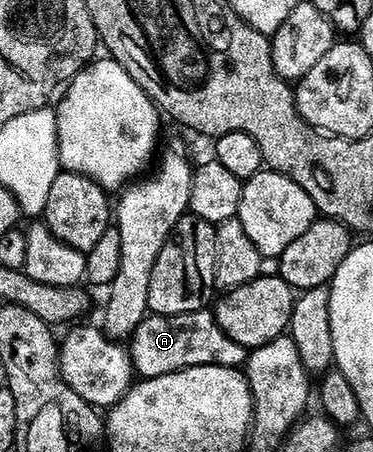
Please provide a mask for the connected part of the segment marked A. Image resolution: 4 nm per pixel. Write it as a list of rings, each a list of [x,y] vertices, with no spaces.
[[[200,308],[187,314],[155,316],[146,314],[143,322],[135,326],[127,341],[129,357],[133,359],[133,370],[141,378],[159,378],[159,374],[171,374],[191,366],[227,366],[237,368],[244,365],[247,350],[239,346],[227,334],[209,308]]]

